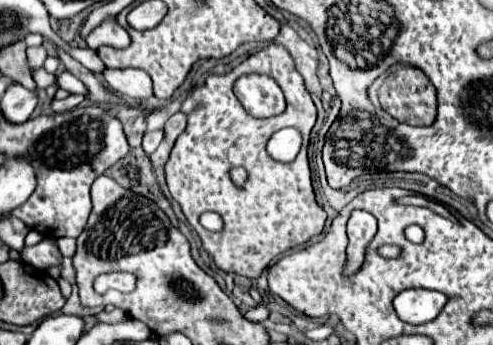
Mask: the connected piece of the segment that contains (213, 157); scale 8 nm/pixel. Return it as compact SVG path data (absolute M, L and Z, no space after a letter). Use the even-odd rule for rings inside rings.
M269 44L257 52L255 58L247 58L229 73L209 75L203 86L195 86L189 92L181 104L181 112L187 112L189 116L187 128L177 138L167 158L165 180L173 200L179 202L187 222L195 228L203 248L209 256L213 256L217 266L221 262L235 260L235 264L229 264L229 272L259 278L273 258L307 244L313 236L323 232L327 214L315 202L307 160L307 144L309 132L315 124L315 108L311 94L303 86L301 74L295 70L293 60L283 46ZM251 72L269 74L279 84L287 100L283 114L257 120L245 112L241 104L237 104L233 84L237 78ZM285 126L297 128L302 136L300 151L291 164L271 160L265 150L269 136ZM237 166L247 170L247 180L243 186L235 186L229 176L229 172ZM207 210L217 212L223 218L222 231L211 232L201 226L199 216ZM237 230L243 232L237 234Z

